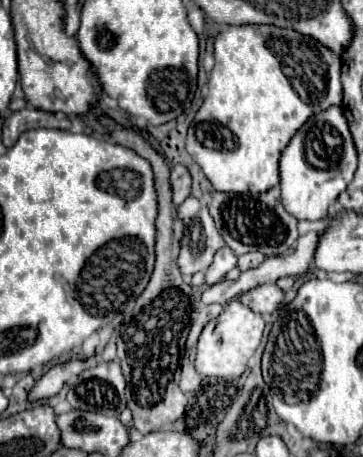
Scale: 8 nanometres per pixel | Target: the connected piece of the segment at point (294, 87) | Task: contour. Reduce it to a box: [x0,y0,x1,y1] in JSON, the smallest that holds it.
[186,25,340,193]

